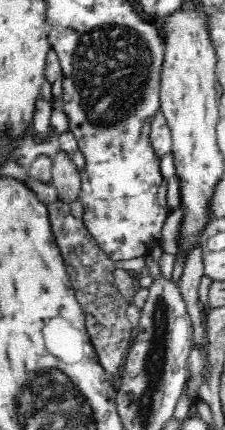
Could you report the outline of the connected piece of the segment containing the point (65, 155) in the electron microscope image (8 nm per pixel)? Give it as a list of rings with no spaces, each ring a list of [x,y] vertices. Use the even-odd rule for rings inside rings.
[[[60,148],[52,158],[51,181],[58,190],[58,201],[69,204],[79,197],[81,173],[72,161],[70,152]]]

